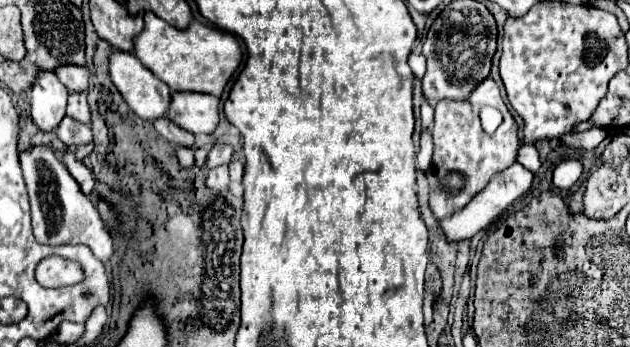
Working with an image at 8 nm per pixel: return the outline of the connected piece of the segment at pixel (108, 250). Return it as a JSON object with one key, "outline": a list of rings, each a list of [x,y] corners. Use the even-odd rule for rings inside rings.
{"outline":[[[35,146],[29,152],[21,154],[21,168],[31,200],[33,216],[33,234],[41,244],[85,244],[101,260],[109,260],[113,254],[111,236],[93,206],[91,198],[79,190],[79,184],[73,180],[69,170],[61,164],[59,156],[45,146]]]}

